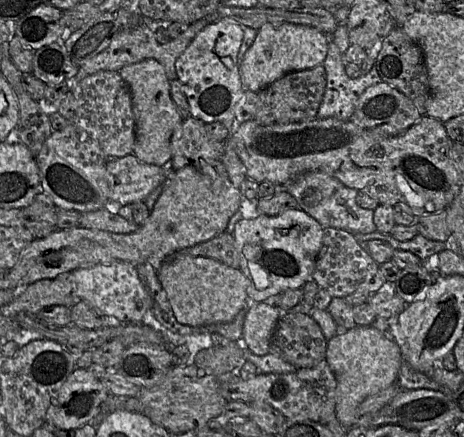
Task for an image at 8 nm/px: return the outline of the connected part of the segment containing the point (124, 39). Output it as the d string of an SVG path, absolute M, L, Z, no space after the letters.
M140 19L140 22L133 29L123 29L111 41L109 46L98 55L87 61L79 67L76 80L82 80L84 77L97 73L99 71L117 71L119 72L124 66L137 63L142 60L153 58L157 60L165 69L169 81L178 79L175 63L177 58L185 51L188 45L208 24L208 19L200 19L188 26L188 28L169 42L161 44L157 41L155 33L156 27L161 27L168 22L156 22L151 19Z

